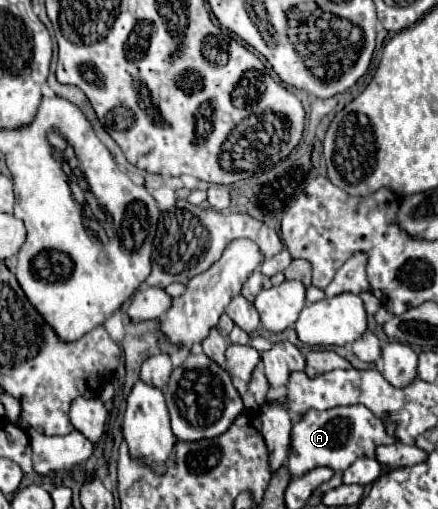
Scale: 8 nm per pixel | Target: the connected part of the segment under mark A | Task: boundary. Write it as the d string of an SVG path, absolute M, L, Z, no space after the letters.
M363 405L309 411L301 421L293 423L287 469L293 477L301 477L319 465L331 467L333 471L345 471L345 467L349 467L355 459L375 457L375 449L389 443L397 443L397 437L387 435L383 421Z

